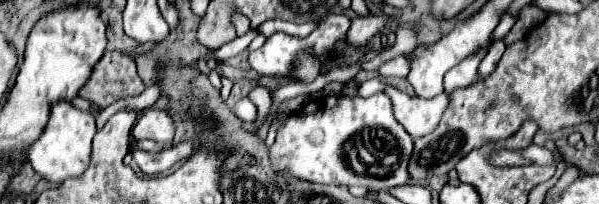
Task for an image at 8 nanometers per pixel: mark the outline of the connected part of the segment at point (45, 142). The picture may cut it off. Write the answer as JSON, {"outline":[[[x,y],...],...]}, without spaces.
{"outline":[[[57,102],[51,108],[51,118],[39,136],[39,140],[29,148],[27,160],[33,164],[33,168],[47,178],[49,182],[61,184],[69,178],[81,176],[85,168],[89,166],[91,160],[91,146],[93,146],[93,136],[97,132],[95,126],[95,116],[91,112],[83,112],[75,108],[71,102]]]}

